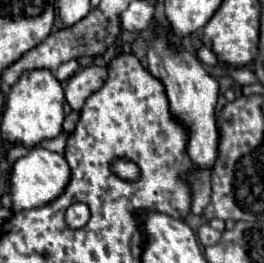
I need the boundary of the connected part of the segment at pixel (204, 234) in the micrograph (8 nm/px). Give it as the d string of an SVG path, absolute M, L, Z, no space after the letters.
M206 223L206 225L202 225L202 227L198 229L198 239L200 239L200 243L202 243L204 247L206 247L206 245L212 245L212 243L218 243L220 231L212 229L212 227Z

